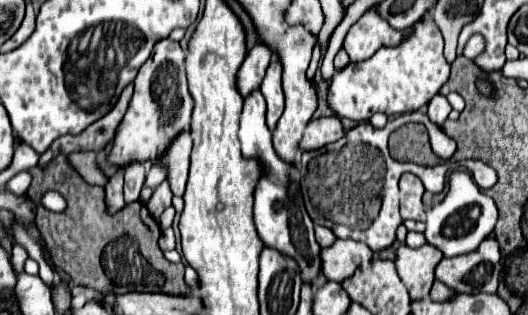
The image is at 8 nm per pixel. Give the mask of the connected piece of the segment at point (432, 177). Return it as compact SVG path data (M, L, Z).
M408 112L408 114L400 114L396 118L392 118L382 130L376 130L370 122L360 122L356 128L348 130L346 136L334 144L328 144L320 150L314 150L314 152L304 152L302 156L308 158L306 162L306 172L304 172L304 178L302 178L302 188L304 188L304 200L306 200L306 210L308 214L312 216L312 222L314 224L320 224L320 226L326 226L326 228L332 228L332 232L338 236L338 238L352 238L352 240L362 240L370 246L370 250L378 252L382 248L388 248L394 240L396 240L396 228L402 224L402 216L398 212L398 182L400 182L400 176L404 172L412 172L416 174L422 182L424 182L424 188L430 190L430 192L442 192L444 190L444 180L446 180L446 174L450 170L450 166L432 166L432 168L426 168L426 166L418 166L418 164L406 164L406 162L396 162L392 160L392 156L388 154L388 136L408 124L408 122L422 122L428 130L430 130L430 142L432 142L432 150L436 152L436 155L446 161L452 157L452 150L454 150L454 140L448 138L440 126L436 126L434 122L430 122L430 118L422 112Z

